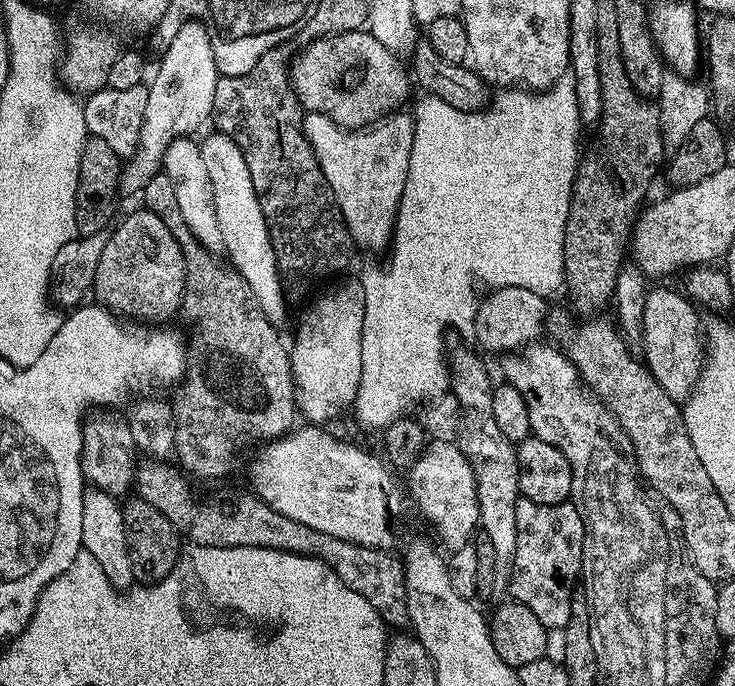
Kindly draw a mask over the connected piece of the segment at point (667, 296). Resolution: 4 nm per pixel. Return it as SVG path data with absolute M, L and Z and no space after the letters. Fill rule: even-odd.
M652 286L644 295L639 339L644 344L642 360L658 386L662 386L668 397L677 402L686 401L696 389L700 372L706 363L702 351L702 324L700 328L700 316L696 312L699 312L697 305L683 291Z

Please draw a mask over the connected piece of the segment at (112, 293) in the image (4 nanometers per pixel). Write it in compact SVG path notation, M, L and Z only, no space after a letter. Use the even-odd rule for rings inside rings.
M147 210L132 212L104 241L94 274L94 296L109 312L132 322L156 326L180 312L186 286L186 262L174 234ZM129 316L129 318L127 317Z

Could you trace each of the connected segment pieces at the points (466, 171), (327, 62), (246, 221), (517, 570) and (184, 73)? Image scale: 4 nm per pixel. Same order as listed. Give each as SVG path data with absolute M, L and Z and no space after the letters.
M565 74L547 90L500 90L495 93L494 99L491 101L490 107L487 110L478 112L463 112L455 108L450 102L444 102L442 98L437 96L421 95L421 100L416 104L416 112L414 111L414 119L416 121L416 129L414 130L414 146L410 150L410 170L406 174L406 186L402 190L402 198L400 205L396 211L396 225L392 231L392 242L390 251L387 253L388 261L385 264L380 264L377 268L368 268L364 273L358 276L360 284L364 287L366 294L366 314L362 318L362 378L358 382L358 390L356 391L356 402L354 411L360 415L360 420L368 428L377 428L383 430L394 421L407 417L408 412L412 407L423 405L425 402L431 401L433 398L447 393L450 388L450 364L449 361L444 361L444 331L447 328L464 328L471 329L472 323L476 321L476 306L478 303L478 295L476 296L476 283L489 284L489 289L495 290L498 288L528 288L534 294L545 298L551 297L551 292L556 292L565 287L564 283L564 231L566 230L566 222L568 221L568 211L572 209L572 183L576 181L576 173L578 171L578 161L581 159L580 148L576 143L580 140L580 128L582 129L582 121L580 119L580 111L578 110L578 98L574 90L574 82L571 75Z
M370 30L339 32L337 36L321 36L310 44L299 49L296 61L290 64L290 79L296 97L300 100L301 109L308 112L323 112L341 128L363 130L389 115L393 110L404 106L408 100L408 91L414 88L409 69L405 61L391 52L374 38Z
M212 130L205 140L199 141L199 146L214 190L214 210L218 214L218 226L222 229L223 251L228 252L227 259L231 266L242 274L242 278L246 278L250 290L254 290L254 298L258 298L258 306L269 322L279 325L280 320L288 316L288 304L284 301L286 289L280 278L280 267L270 242L266 218L250 178L250 166L246 166L242 150L238 150L235 142L222 131Z
M520 498L514 515L517 522L517 549L514 552L512 575L507 591L511 599L529 608L544 628L566 628L570 620L572 597L577 591L584 567L584 523L580 512L571 502L539 504Z
M188 20L176 31L172 40L167 41L164 57L160 60L160 65L156 68L156 77L152 84L147 85L148 97L146 98L146 114L142 122L140 131L140 141L136 151L132 153L130 159L123 165L120 173L120 186L126 193L139 193L154 178L156 173L161 171L164 163L164 155L168 149L168 144L172 140L191 137L192 132L196 132L204 123L209 123L214 106L214 86L218 79L216 71L216 59L212 50L212 37L207 25L201 24L199 20Z

